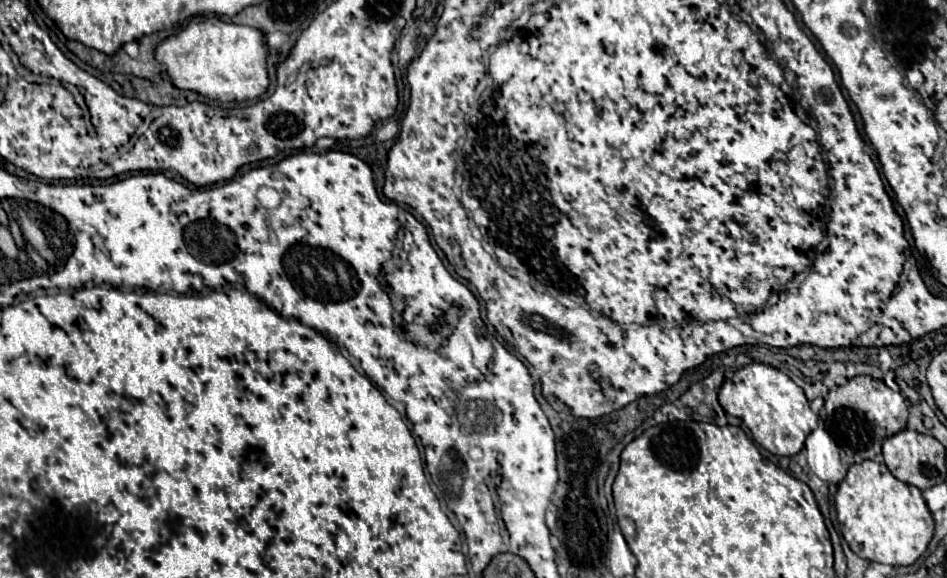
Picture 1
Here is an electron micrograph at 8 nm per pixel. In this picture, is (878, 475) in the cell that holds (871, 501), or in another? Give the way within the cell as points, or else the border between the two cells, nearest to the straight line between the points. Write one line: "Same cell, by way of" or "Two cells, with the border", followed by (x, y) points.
Same cell, by way of (879, 489)

